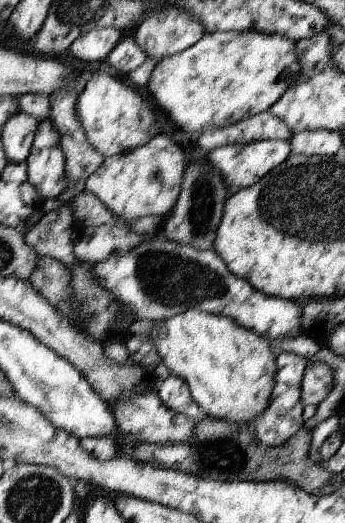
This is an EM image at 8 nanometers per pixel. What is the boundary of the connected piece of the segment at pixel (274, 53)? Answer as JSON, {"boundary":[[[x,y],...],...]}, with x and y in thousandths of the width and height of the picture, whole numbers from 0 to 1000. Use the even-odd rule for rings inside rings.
{"boundary":[[[736,57],[597,63],[557,90],[458,117],[426,159],[432,180],[530,250],[588,256],[626,243],[681,237],[777,210],[861,153],[872,120],[855,82],[812,65],[777,67]]]}

